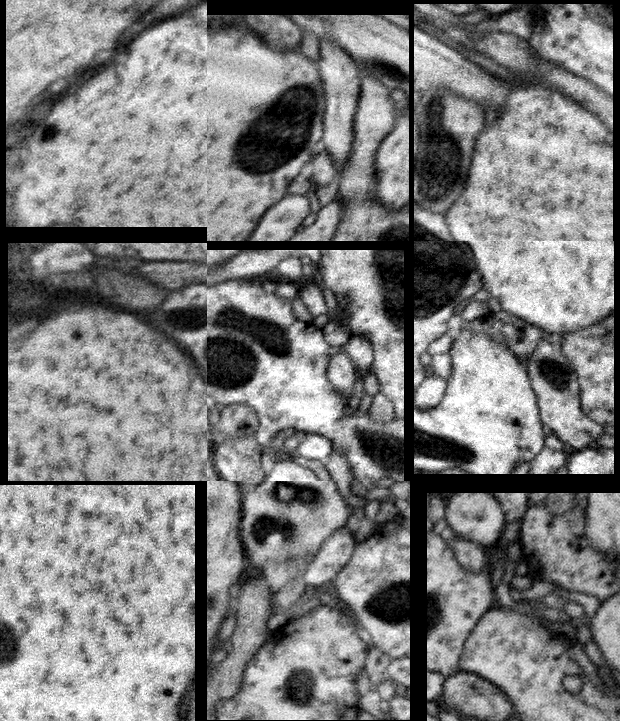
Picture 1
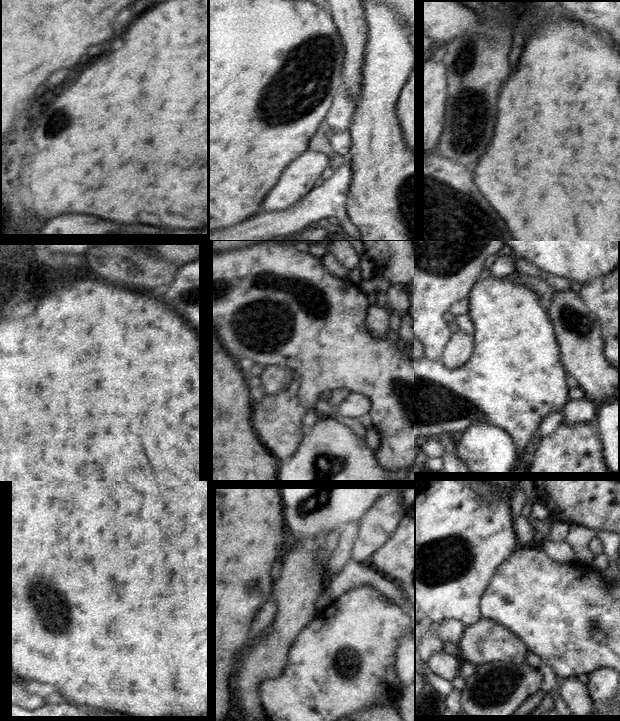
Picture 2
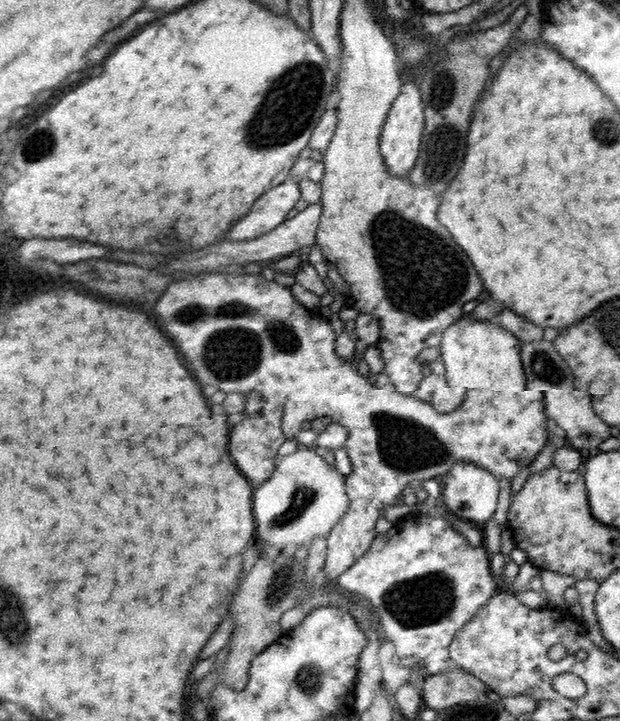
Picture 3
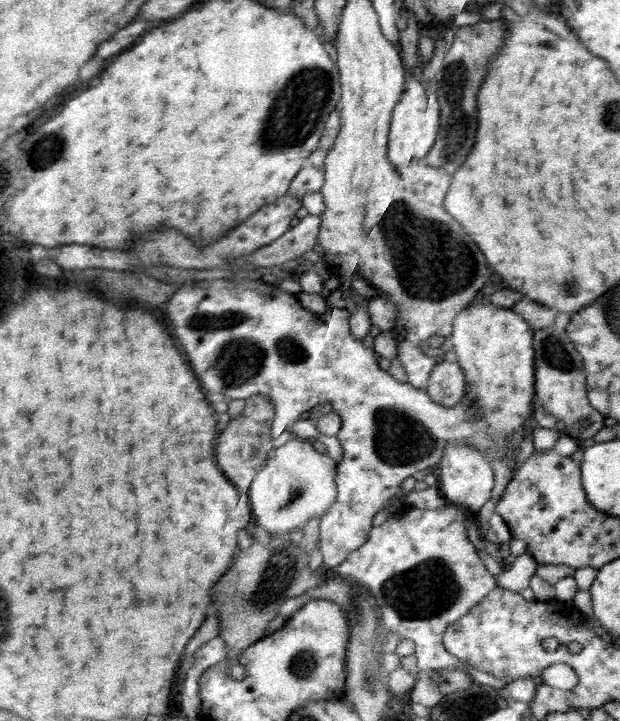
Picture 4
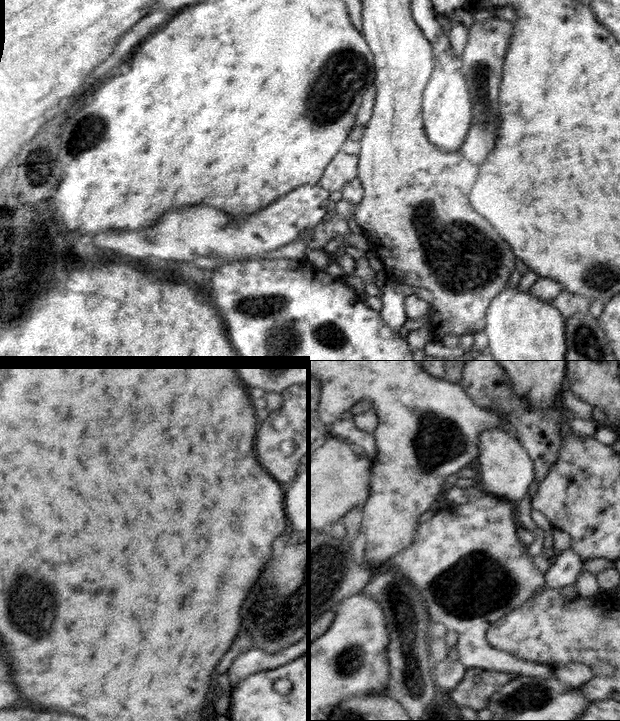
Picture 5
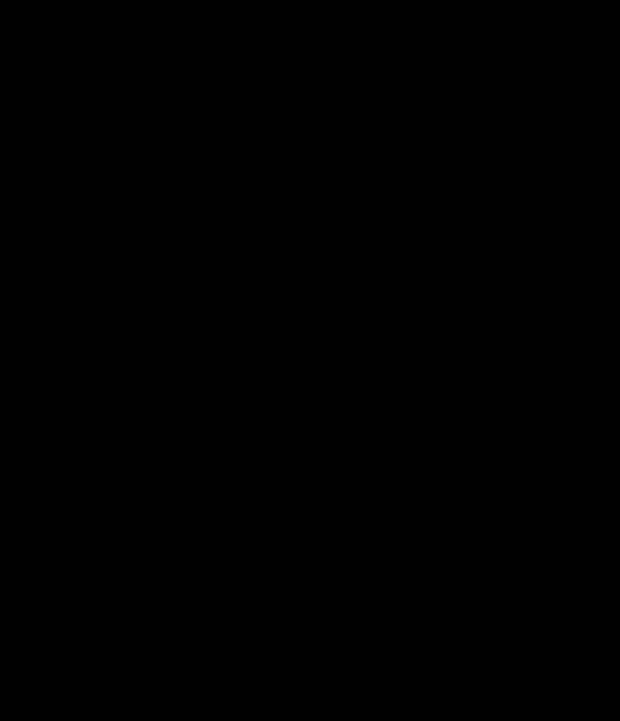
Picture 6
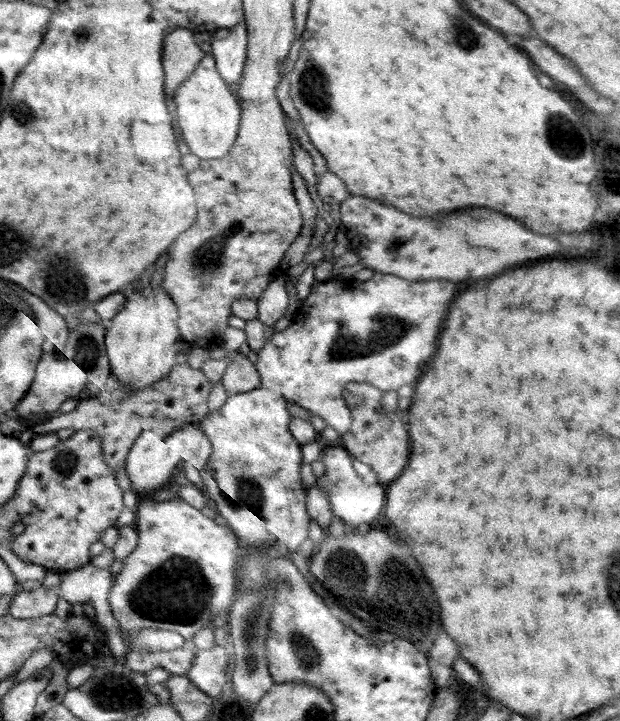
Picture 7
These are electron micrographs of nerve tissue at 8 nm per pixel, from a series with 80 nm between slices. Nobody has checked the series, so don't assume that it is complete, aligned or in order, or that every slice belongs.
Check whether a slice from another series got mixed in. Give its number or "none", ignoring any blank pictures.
none

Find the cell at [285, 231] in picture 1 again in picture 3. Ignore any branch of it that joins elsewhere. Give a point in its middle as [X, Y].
[270, 211]

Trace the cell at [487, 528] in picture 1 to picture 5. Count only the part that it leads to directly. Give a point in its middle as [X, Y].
[506, 470]

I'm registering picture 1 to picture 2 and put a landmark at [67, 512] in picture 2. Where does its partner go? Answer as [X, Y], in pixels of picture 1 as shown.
[14, 538]

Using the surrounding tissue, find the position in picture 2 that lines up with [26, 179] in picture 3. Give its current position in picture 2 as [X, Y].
[47, 155]

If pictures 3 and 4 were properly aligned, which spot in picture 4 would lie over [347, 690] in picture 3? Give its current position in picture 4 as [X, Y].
[343, 682]

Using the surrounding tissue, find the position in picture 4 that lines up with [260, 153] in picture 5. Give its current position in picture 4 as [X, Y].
[224, 171]

